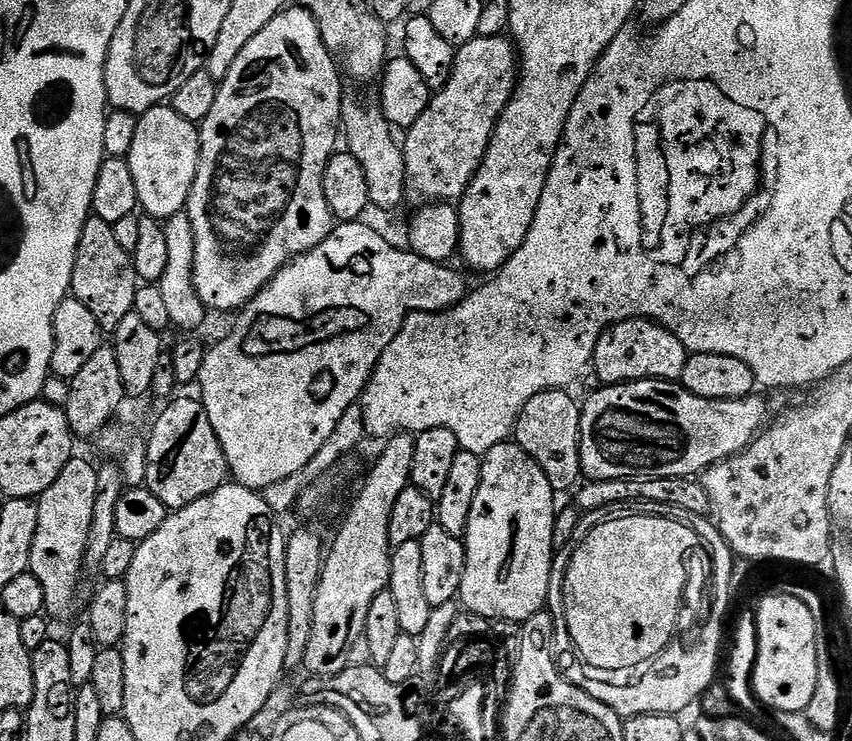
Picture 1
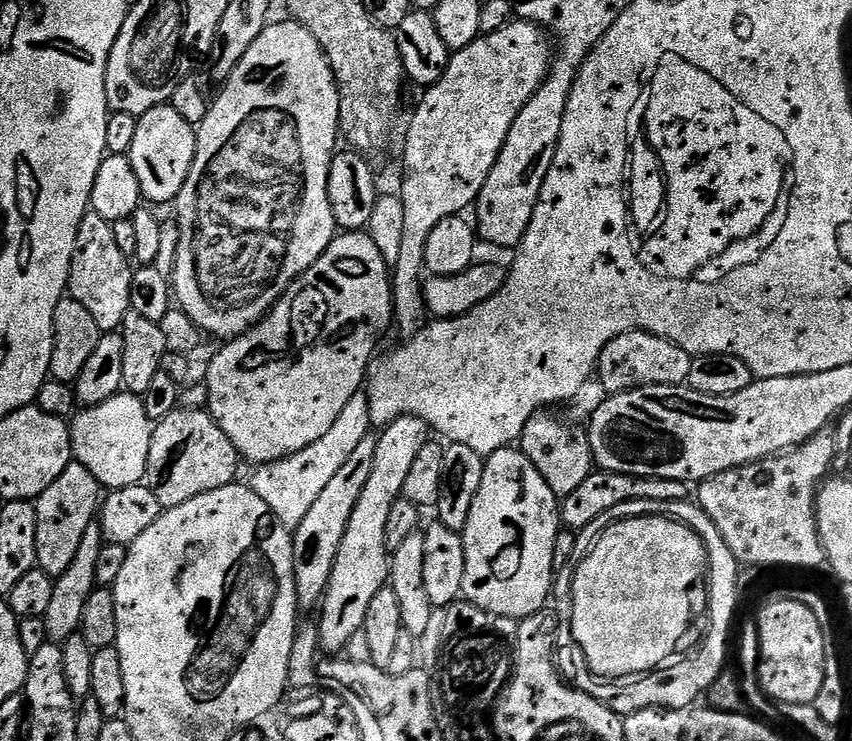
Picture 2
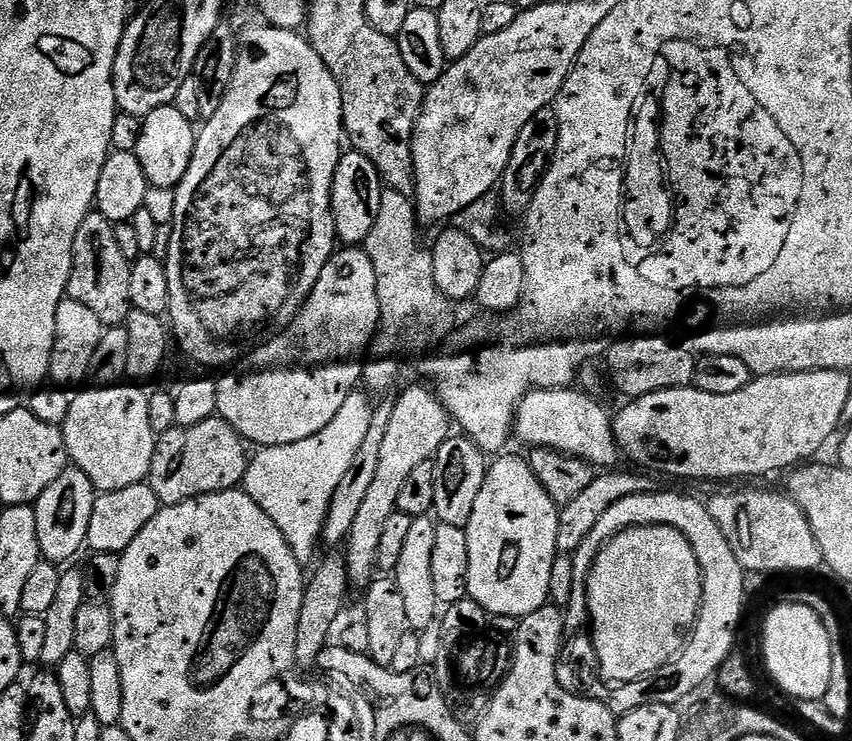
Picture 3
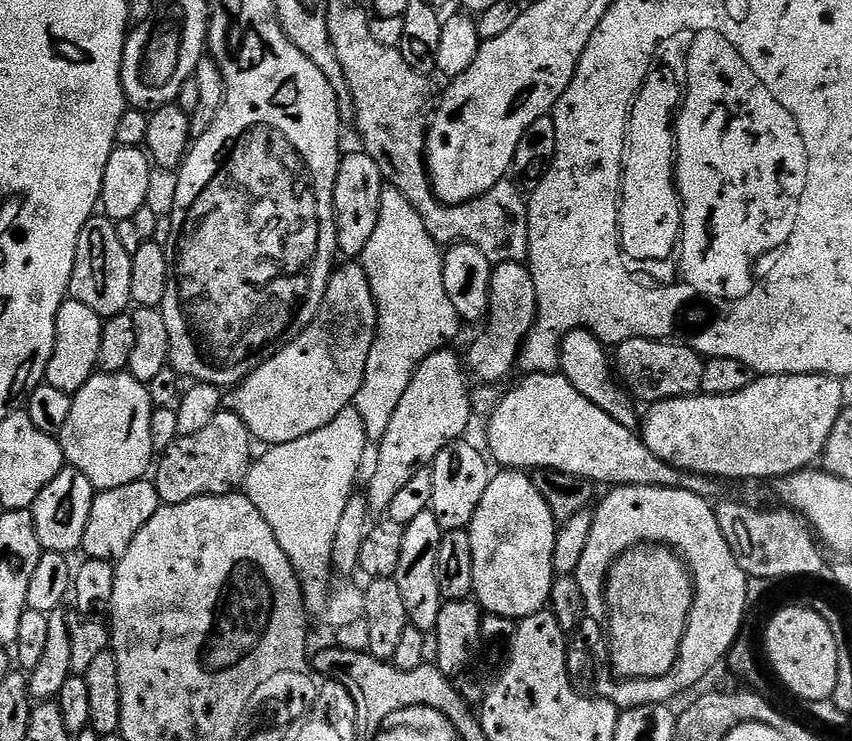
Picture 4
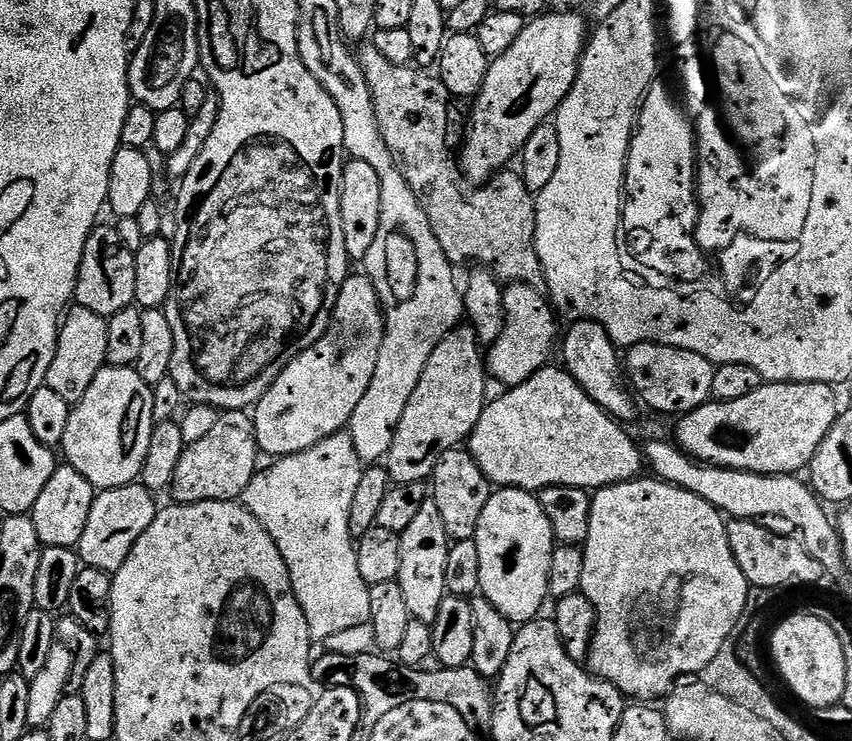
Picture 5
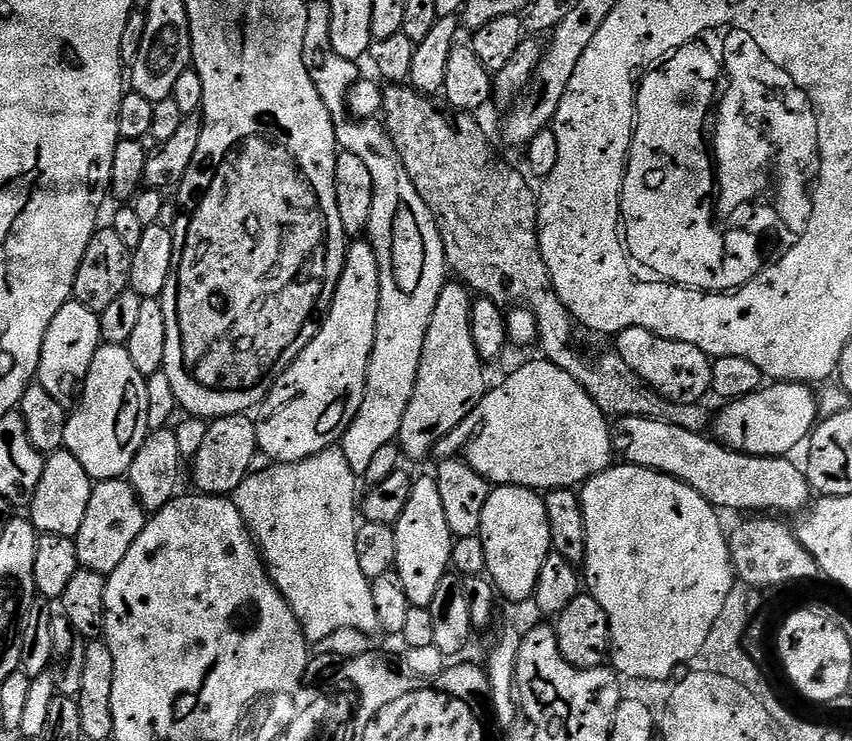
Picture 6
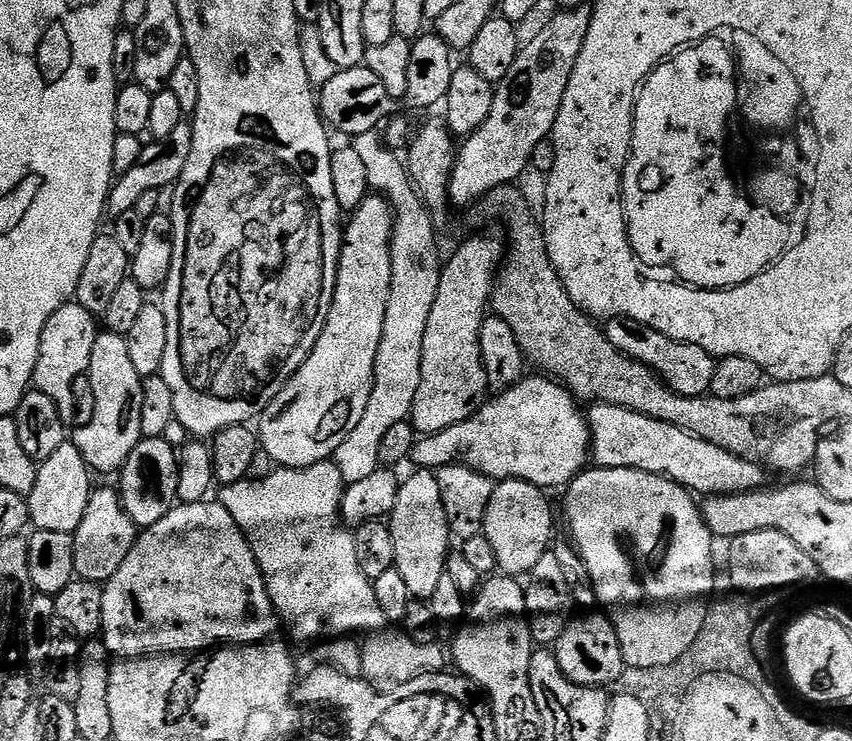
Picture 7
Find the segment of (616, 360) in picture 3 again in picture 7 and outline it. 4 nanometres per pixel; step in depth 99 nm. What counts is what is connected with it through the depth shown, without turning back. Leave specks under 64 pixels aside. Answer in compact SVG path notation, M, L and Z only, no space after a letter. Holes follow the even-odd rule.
M613 316L607 321L608 341L623 356L637 360L646 365L650 371L659 376L660 381L670 390L683 396L706 396L710 393L710 382L714 382L714 370L717 357L711 356L702 346L690 346L686 342L678 342L674 338L666 338L666 334L658 334L650 326L642 322L634 322L625 316Z

